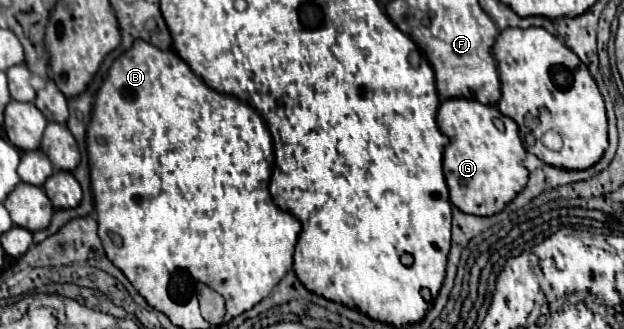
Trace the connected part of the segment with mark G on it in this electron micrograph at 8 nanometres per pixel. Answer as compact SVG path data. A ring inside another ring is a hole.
M446 99L438 109L436 121L440 131L448 137L448 145L444 149L444 175L454 207L462 213L490 217L500 213L522 193L528 183L528 169L524 165L526 149L520 139L518 125L512 119L502 117L496 107L482 105L478 101ZM496 119L504 123L504 129L494 125Z

